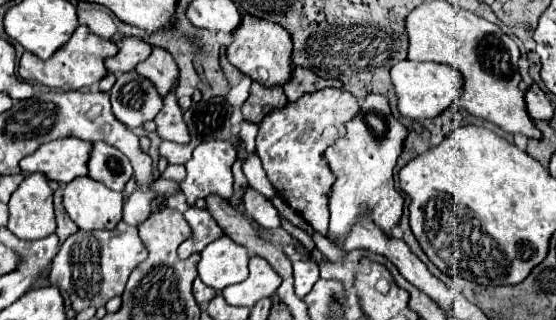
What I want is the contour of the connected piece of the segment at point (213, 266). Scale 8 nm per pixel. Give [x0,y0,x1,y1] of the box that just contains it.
[198,236,248,292]

